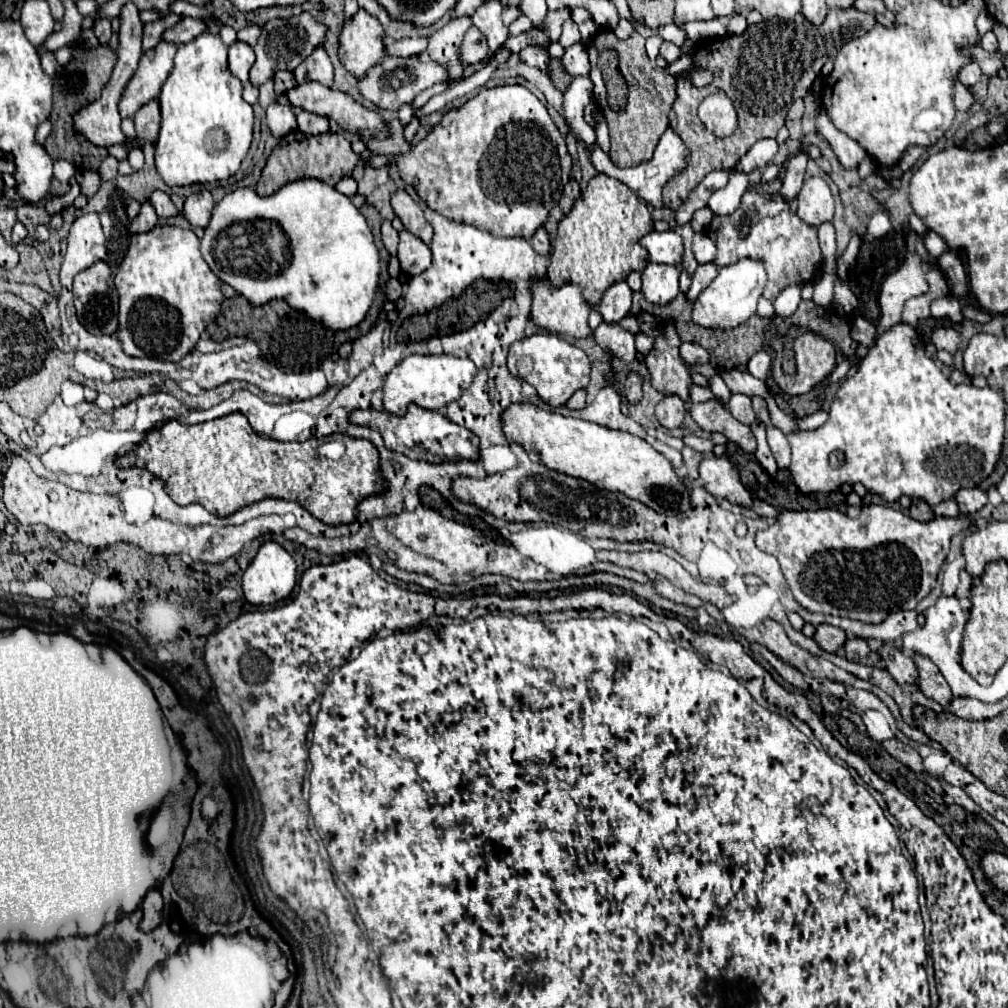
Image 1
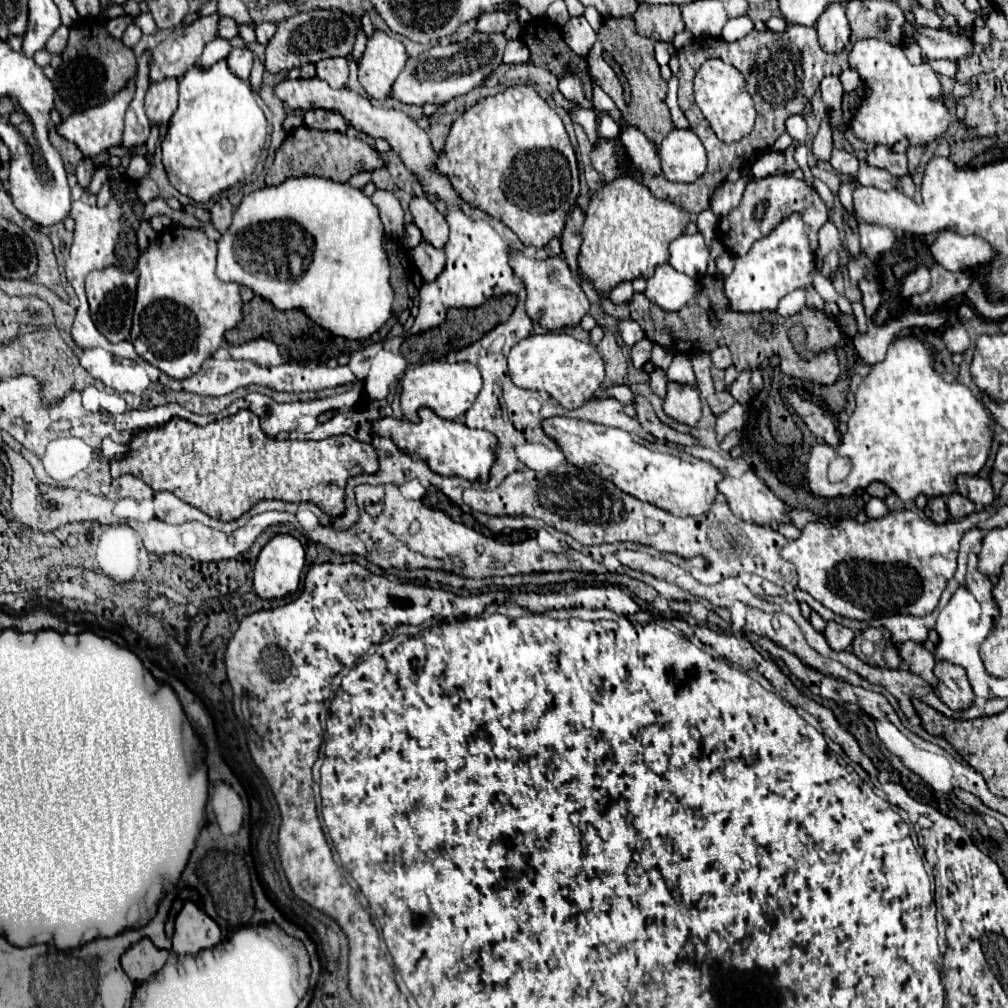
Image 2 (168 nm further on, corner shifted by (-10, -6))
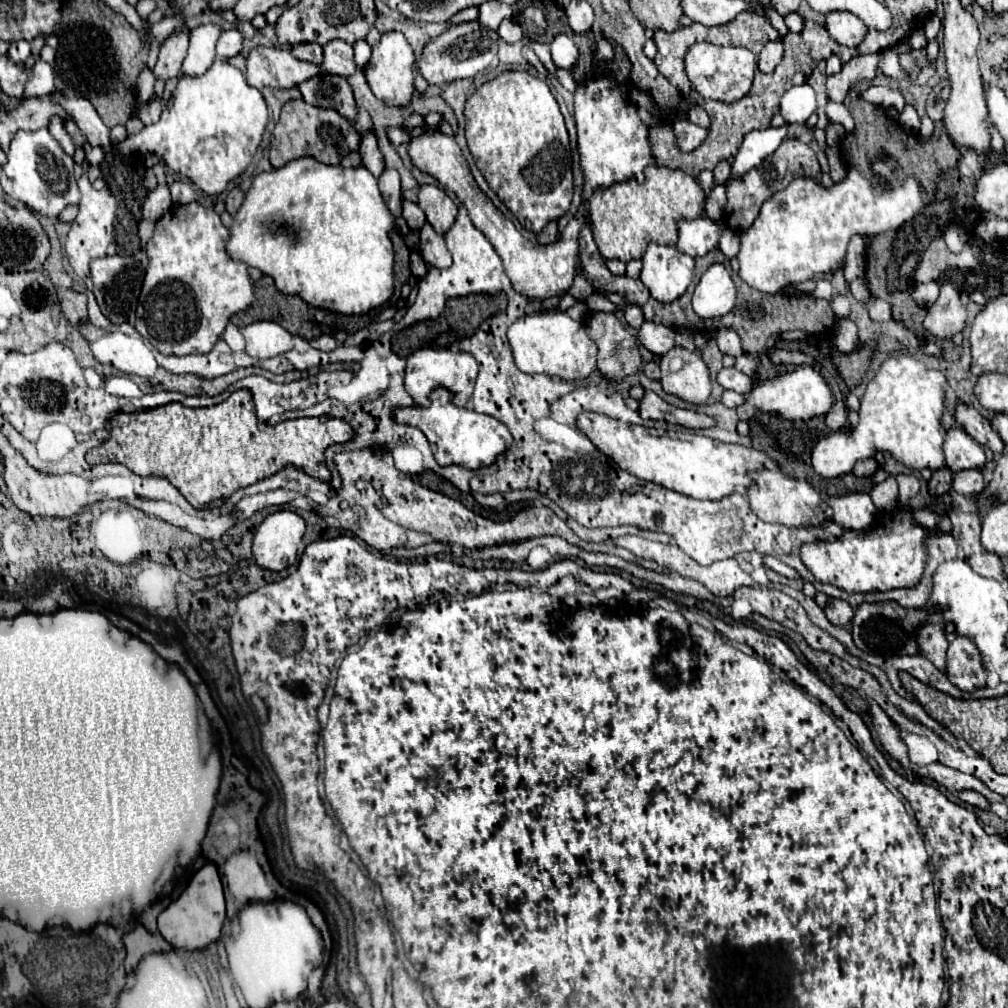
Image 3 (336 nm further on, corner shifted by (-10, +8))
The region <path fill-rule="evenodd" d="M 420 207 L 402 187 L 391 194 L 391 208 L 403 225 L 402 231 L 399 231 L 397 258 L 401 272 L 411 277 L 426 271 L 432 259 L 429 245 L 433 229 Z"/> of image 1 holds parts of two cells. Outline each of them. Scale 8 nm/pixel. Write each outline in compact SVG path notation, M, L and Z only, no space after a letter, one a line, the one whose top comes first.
M402 187L391 194L391 208L402 222L403 229L420 238L426 245L430 245L433 229L426 221L423 209L420 207Z
M408 230L399 231L400 243L398 243L397 258L400 263L401 272L411 277L422 274L431 266L432 254L429 245Z

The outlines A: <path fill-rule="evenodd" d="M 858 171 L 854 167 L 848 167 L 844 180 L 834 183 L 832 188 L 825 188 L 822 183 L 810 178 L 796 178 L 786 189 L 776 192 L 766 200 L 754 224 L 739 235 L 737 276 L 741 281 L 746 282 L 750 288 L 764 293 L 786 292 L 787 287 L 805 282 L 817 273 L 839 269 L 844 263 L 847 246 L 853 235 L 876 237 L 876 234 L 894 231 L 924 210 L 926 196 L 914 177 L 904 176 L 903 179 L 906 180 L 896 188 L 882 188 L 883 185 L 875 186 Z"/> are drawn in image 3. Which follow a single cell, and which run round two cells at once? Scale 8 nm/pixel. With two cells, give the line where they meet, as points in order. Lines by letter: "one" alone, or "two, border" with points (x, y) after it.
A: one

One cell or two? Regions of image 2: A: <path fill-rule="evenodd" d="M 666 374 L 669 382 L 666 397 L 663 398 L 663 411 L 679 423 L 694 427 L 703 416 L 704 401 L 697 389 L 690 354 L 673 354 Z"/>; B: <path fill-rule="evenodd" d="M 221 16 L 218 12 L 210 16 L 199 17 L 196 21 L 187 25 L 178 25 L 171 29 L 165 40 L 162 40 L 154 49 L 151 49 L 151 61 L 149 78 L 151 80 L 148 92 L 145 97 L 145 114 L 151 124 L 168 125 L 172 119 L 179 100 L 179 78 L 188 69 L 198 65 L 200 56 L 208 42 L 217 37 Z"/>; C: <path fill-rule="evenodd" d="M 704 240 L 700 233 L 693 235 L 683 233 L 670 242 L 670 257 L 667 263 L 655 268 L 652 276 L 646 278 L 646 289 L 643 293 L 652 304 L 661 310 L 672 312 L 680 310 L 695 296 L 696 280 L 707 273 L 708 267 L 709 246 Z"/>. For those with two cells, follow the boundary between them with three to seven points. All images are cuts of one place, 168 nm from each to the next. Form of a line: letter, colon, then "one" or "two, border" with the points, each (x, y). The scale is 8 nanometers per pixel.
A: two, border (669, 381), (688, 383), (696, 387)
B: two, border (178, 79), (175, 77), (164, 77), (151, 82)
C: two, border (667, 263), (681, 271), (695, 280)

